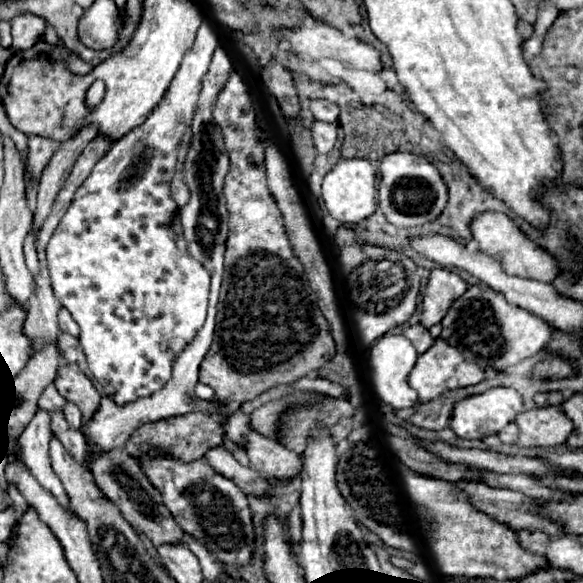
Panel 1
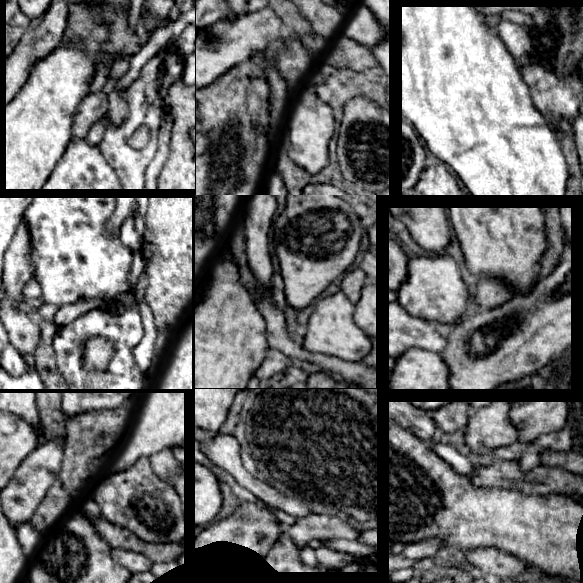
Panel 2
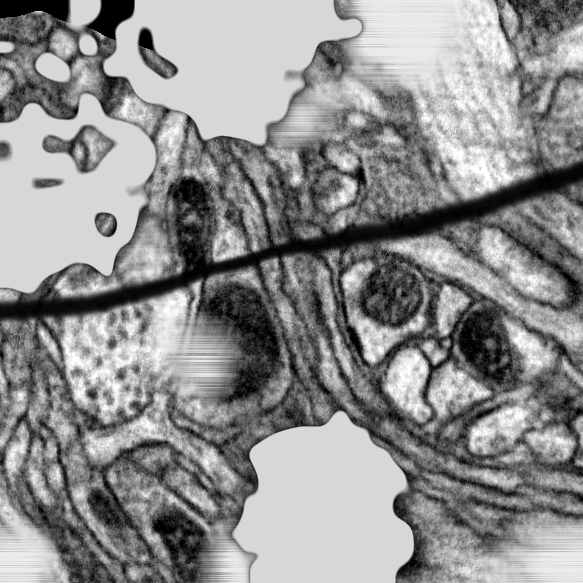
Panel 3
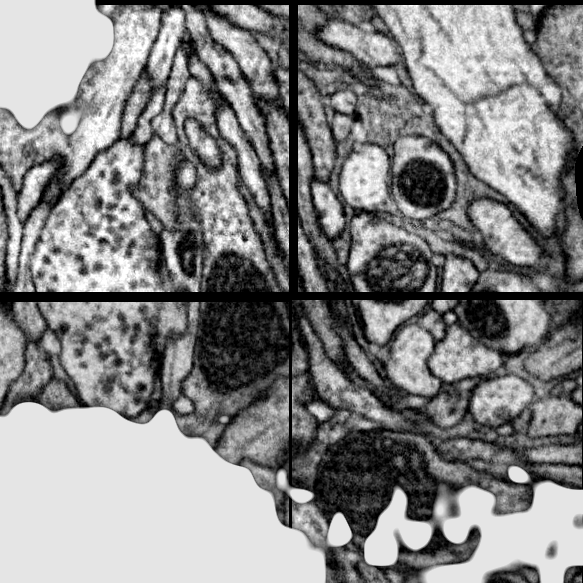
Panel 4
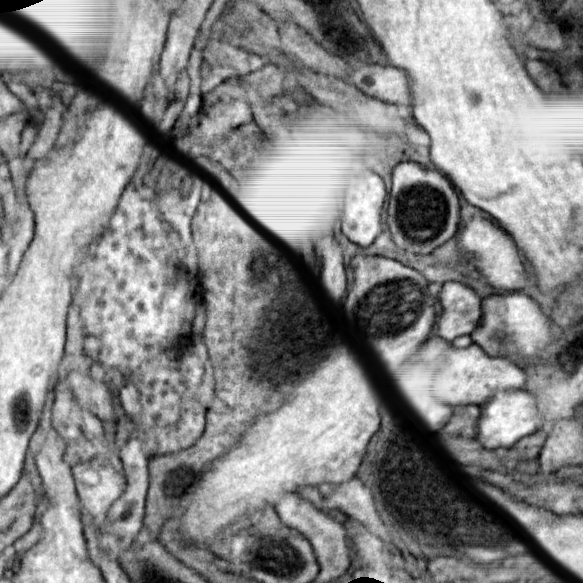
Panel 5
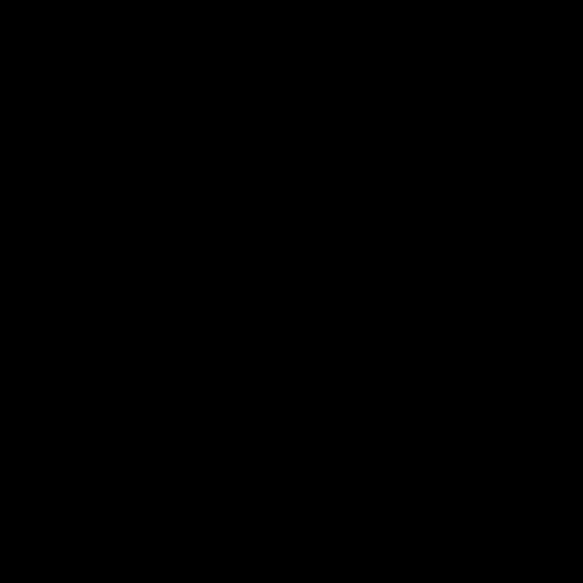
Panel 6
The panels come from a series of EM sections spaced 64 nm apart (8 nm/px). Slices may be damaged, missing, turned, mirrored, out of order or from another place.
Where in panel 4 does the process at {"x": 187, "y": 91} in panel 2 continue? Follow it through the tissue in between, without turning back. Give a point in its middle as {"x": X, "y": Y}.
{"x": 246, "y": 342}

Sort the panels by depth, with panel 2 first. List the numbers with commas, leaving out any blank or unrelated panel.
2, 5, 4, 1, 3

